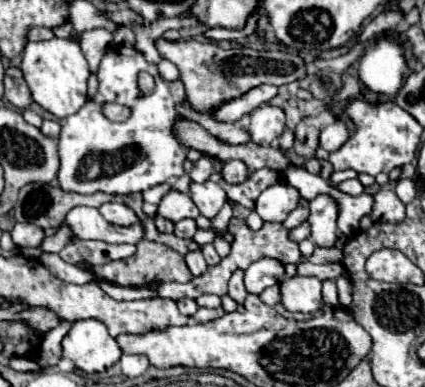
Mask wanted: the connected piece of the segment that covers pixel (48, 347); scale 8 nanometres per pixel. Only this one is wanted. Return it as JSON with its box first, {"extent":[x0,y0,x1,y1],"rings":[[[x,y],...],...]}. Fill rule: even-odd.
{"extent":[37,321,71,369],"rings":[[[61,321],[59,327],[51,329],[51,331],[43,337],[43,341],[39,343],[39,353],[37,353],[37,363],[39,363],[39,367],[45,369],[45,367],[51,367],[51,365],[57,365],[57,361],[61,359],[61,353],[63,353],[61,341],[63,341],[63,337],[67,335],[69,327],[71,327],[71,323]]]}

